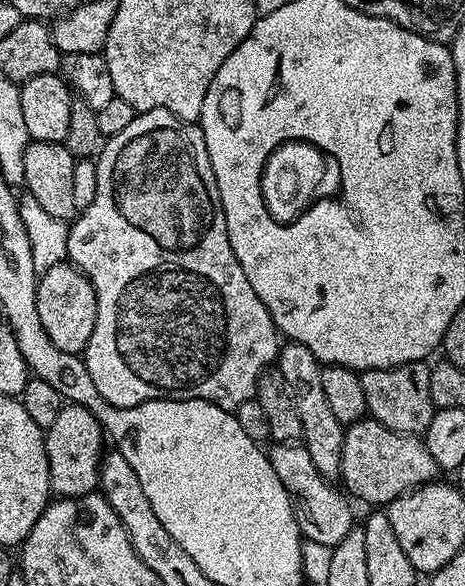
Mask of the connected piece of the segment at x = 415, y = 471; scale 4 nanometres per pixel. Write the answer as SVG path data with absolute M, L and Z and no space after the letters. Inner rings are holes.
M373 418L357 420L345 429L345 434L340 480L346 483L345 491L355 501L374 504L370 506L389 506L397 496L405 496L439 475L439 466L432 454L428 454L425 439L388 430L388 426Z

